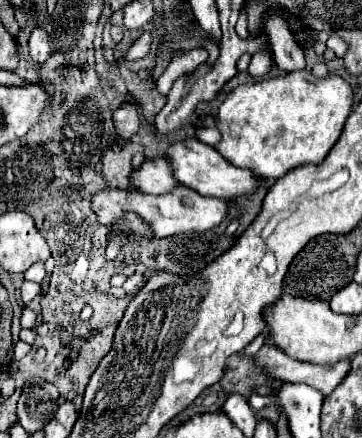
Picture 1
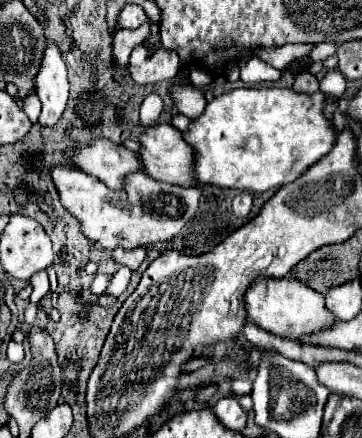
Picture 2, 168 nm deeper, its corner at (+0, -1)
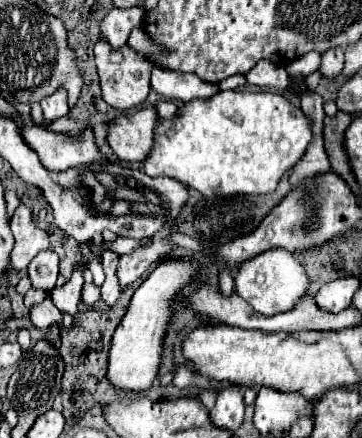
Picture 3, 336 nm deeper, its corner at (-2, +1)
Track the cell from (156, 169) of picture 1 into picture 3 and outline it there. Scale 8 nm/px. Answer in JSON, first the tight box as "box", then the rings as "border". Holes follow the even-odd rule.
{"box":[22,128,104,170],"border":[[[86,128],[76,136],[48,130],[22,130],[22,136],[28,146],[38,152],[48,170],[80,168],[104,160],[104,154],[96,146],[92,128]]]}

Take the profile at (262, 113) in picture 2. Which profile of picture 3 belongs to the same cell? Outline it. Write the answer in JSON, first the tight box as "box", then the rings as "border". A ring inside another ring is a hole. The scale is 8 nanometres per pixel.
{"box":[142,92,312,196],"border":[[[218,92],[208,100],[190,100],[182,104],[178,116],[172,120],[160,118],[156,132],[156,146],[150,160],[142,168],[150,176],[170,176],[198,190],[202,196],[230,196],[230,194],[270,194],[276,190],[280,178],[290,172],[304,156],[312,140],[312,120],[288,98],[274,92]]]}

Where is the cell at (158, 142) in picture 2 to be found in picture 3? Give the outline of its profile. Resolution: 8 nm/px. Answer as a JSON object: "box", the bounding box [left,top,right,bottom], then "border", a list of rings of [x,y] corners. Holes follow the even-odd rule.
{"box":[108,108,158,162],"border":[[[144,108],[122,116],[110,124],[108,142],[114,154],[126,162],[144,162],[156,142],[158,114],[154,108]]]}

